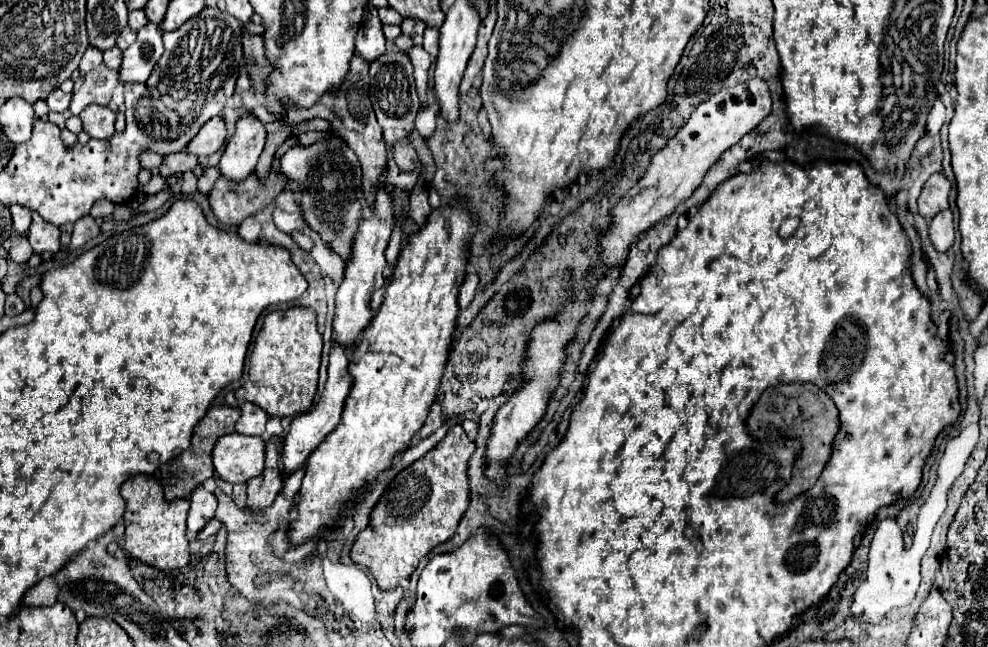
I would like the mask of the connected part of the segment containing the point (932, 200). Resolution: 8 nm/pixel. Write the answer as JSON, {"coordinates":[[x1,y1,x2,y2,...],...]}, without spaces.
{"coordinates":[[935,174,927,180,925,190,919,196,919,212,925,218,933,218,935,214,949,208,949,192,951,182,943,174]]}

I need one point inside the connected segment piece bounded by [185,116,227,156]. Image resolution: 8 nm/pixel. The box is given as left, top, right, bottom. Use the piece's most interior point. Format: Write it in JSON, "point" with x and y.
{"point":[211,137]}

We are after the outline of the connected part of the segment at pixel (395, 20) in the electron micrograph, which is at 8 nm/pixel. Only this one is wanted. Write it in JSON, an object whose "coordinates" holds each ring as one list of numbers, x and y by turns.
{"coordinates":[[379,8,379,18,383,24,399,26,403,22,403,16,399,16,399,12,395,12,393,8]]}

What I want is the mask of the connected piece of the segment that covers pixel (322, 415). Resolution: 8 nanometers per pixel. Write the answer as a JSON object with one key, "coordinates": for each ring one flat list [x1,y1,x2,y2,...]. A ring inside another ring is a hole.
{"coordinates":[[333,342,333,348,331,348,331,356,329,356,329,378,327,378,327,384,325,384,325,390,321,394,321,400,317,402,317,406,313,410,309,410,307,414,301,414,297,416,293,422,291,422,291,430,289,434,285,436,285,442,283,442,283,456,281,456,281,466,285,472,295,472,299,470,305,460,309,458,309,454,323,442,323,438,339,424,339,418,341,418,341,412,343,412,343,404,347,400,347,394,351,390,351,374,347,372,347,364,349,364,349,356,351,352,343,352,343,348,339,348,339,344]]}

